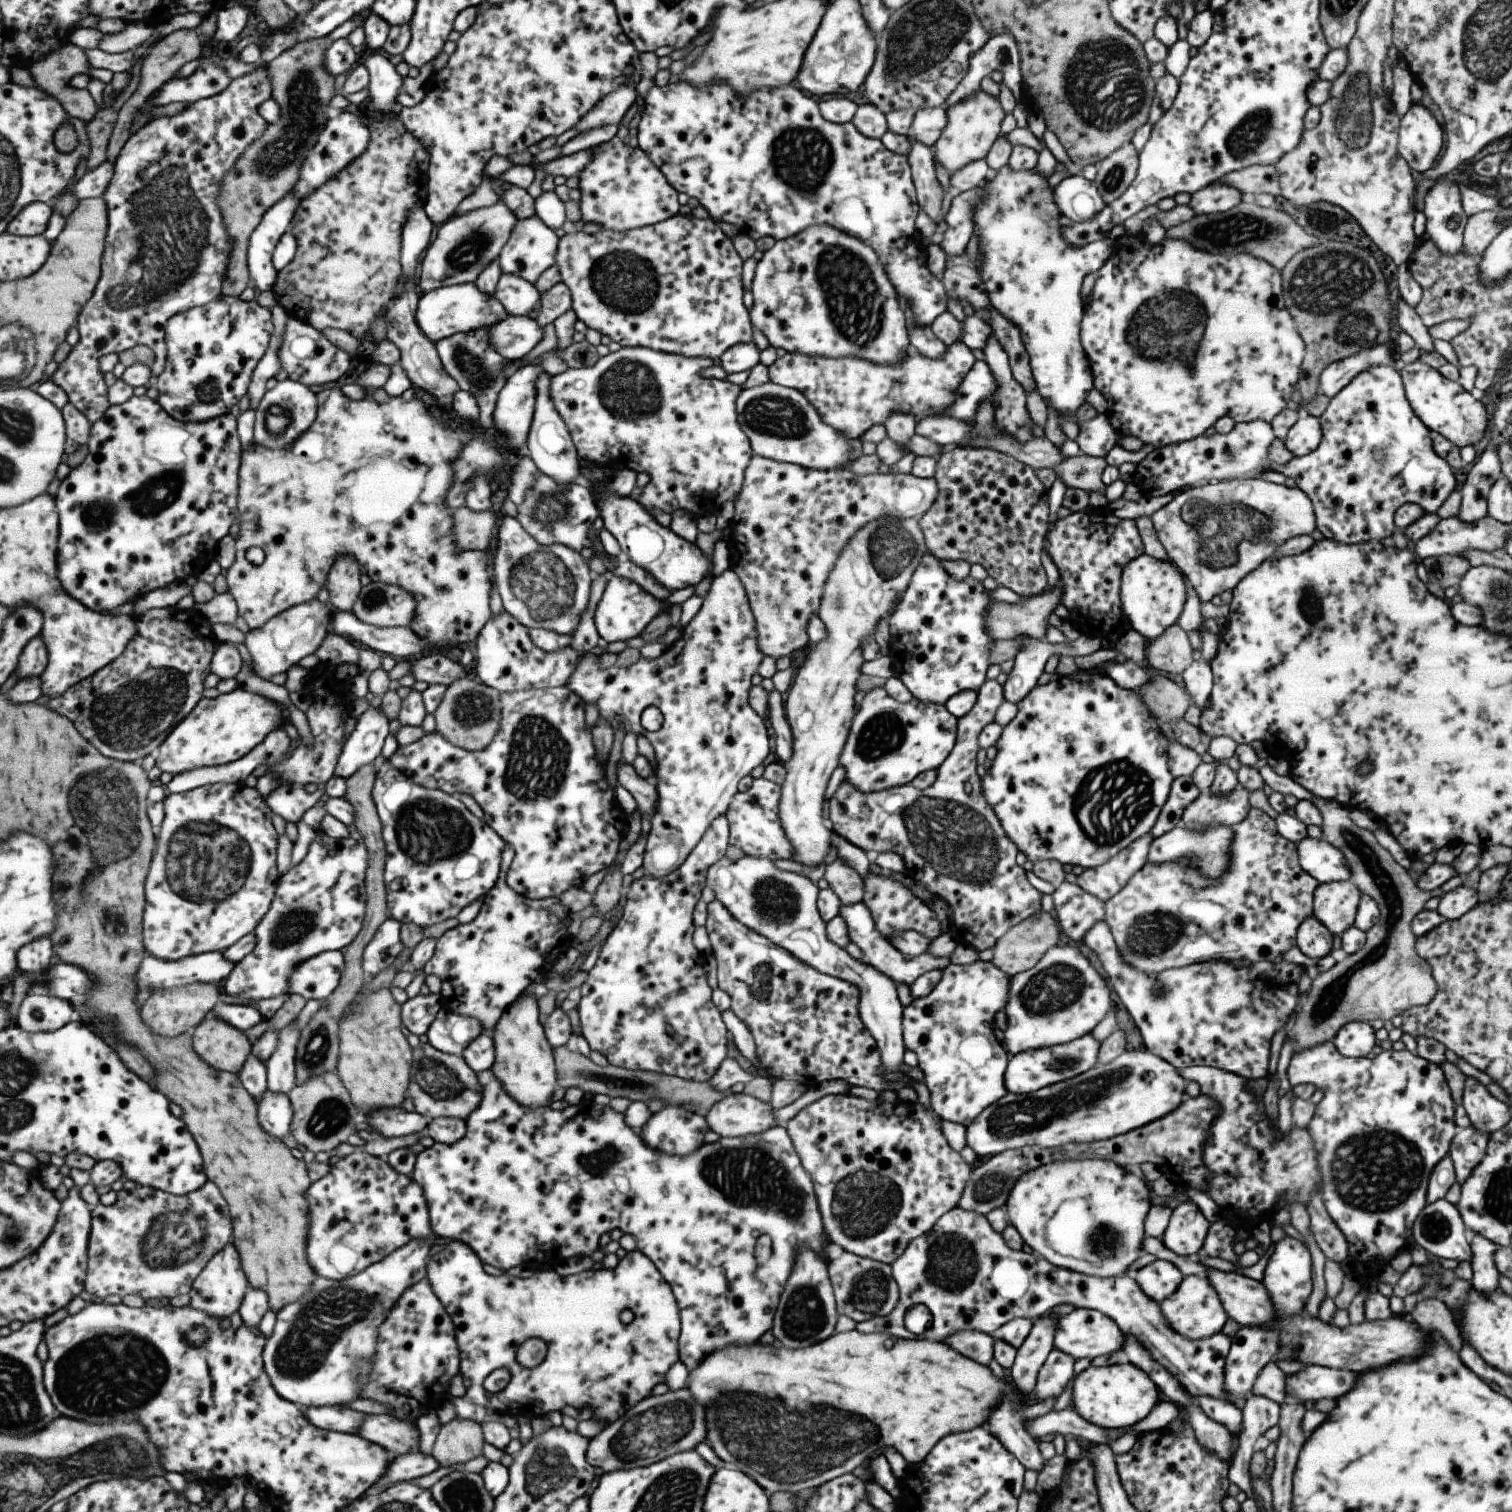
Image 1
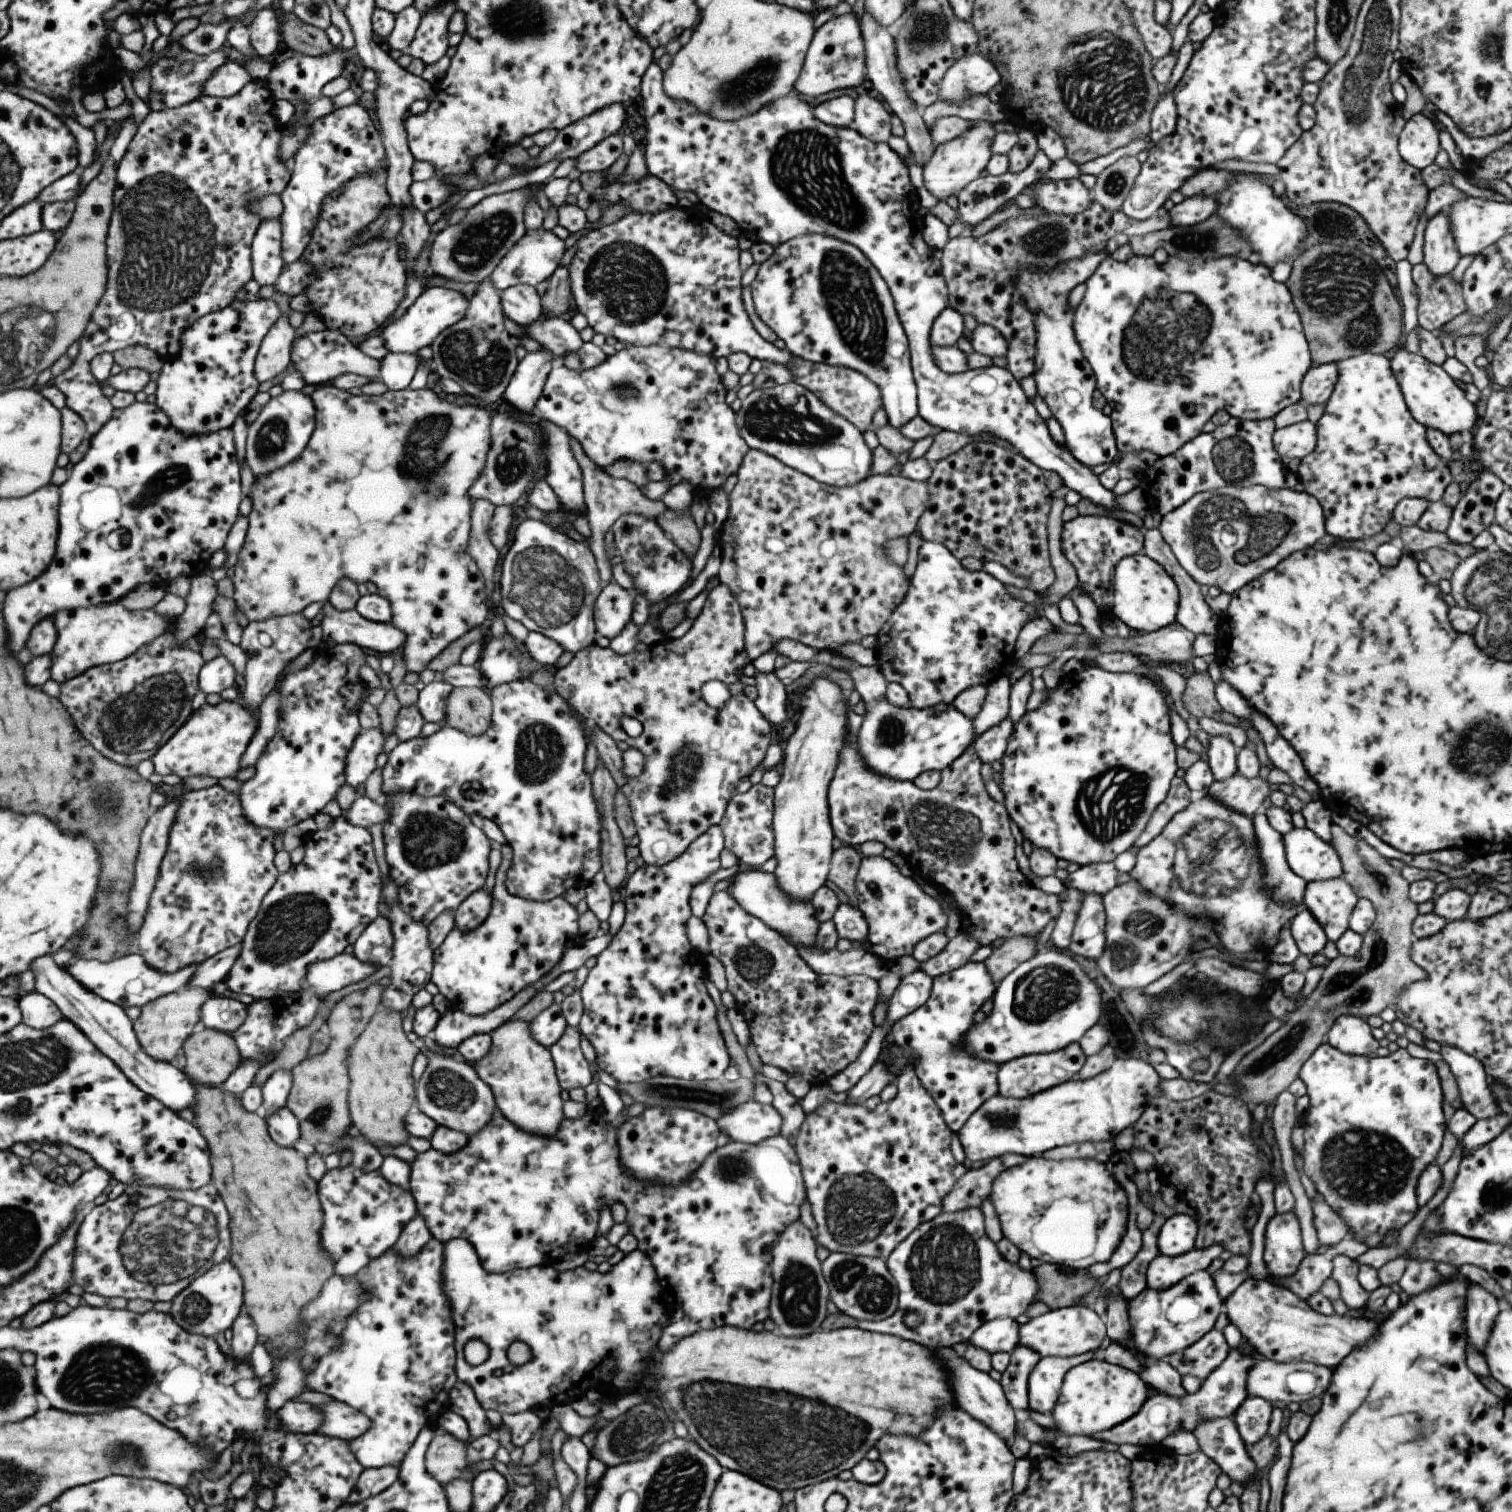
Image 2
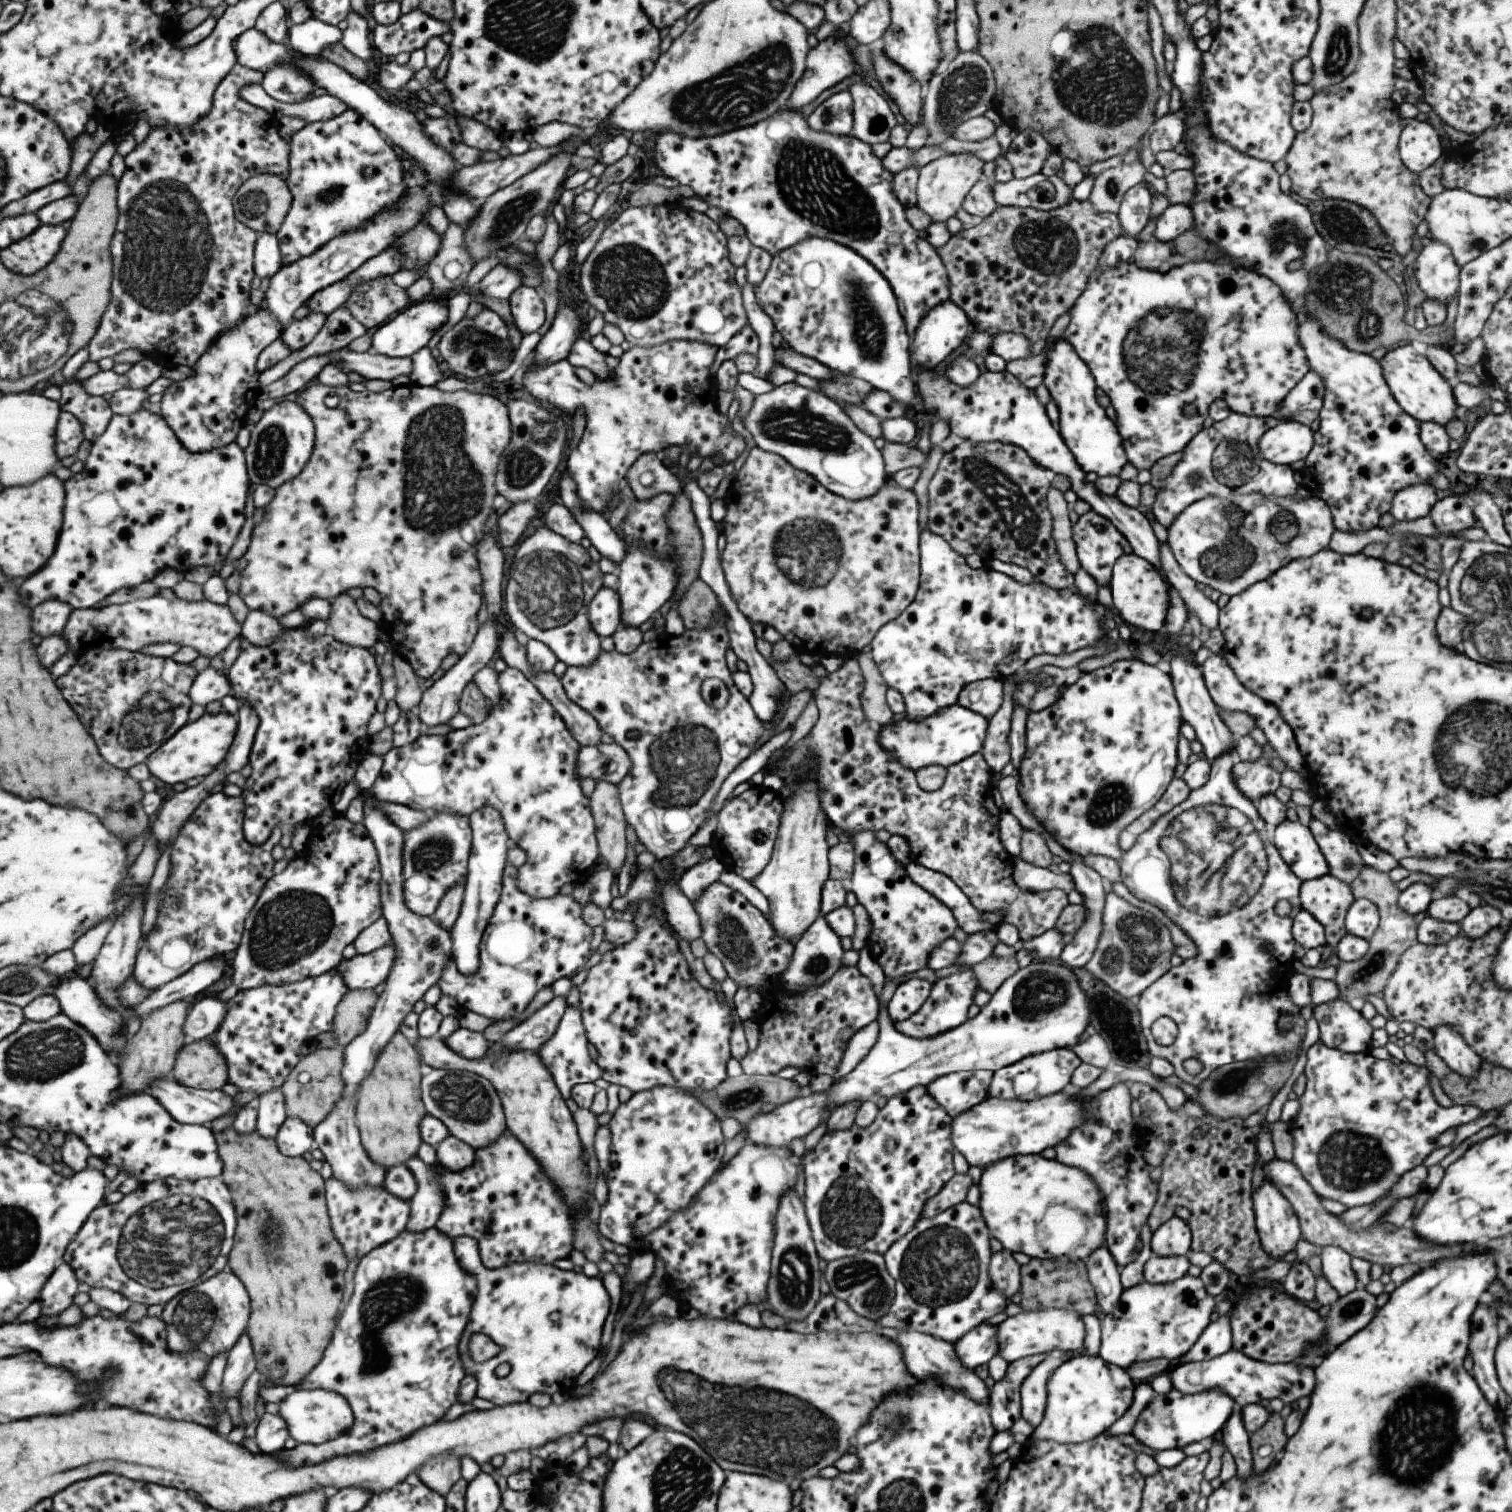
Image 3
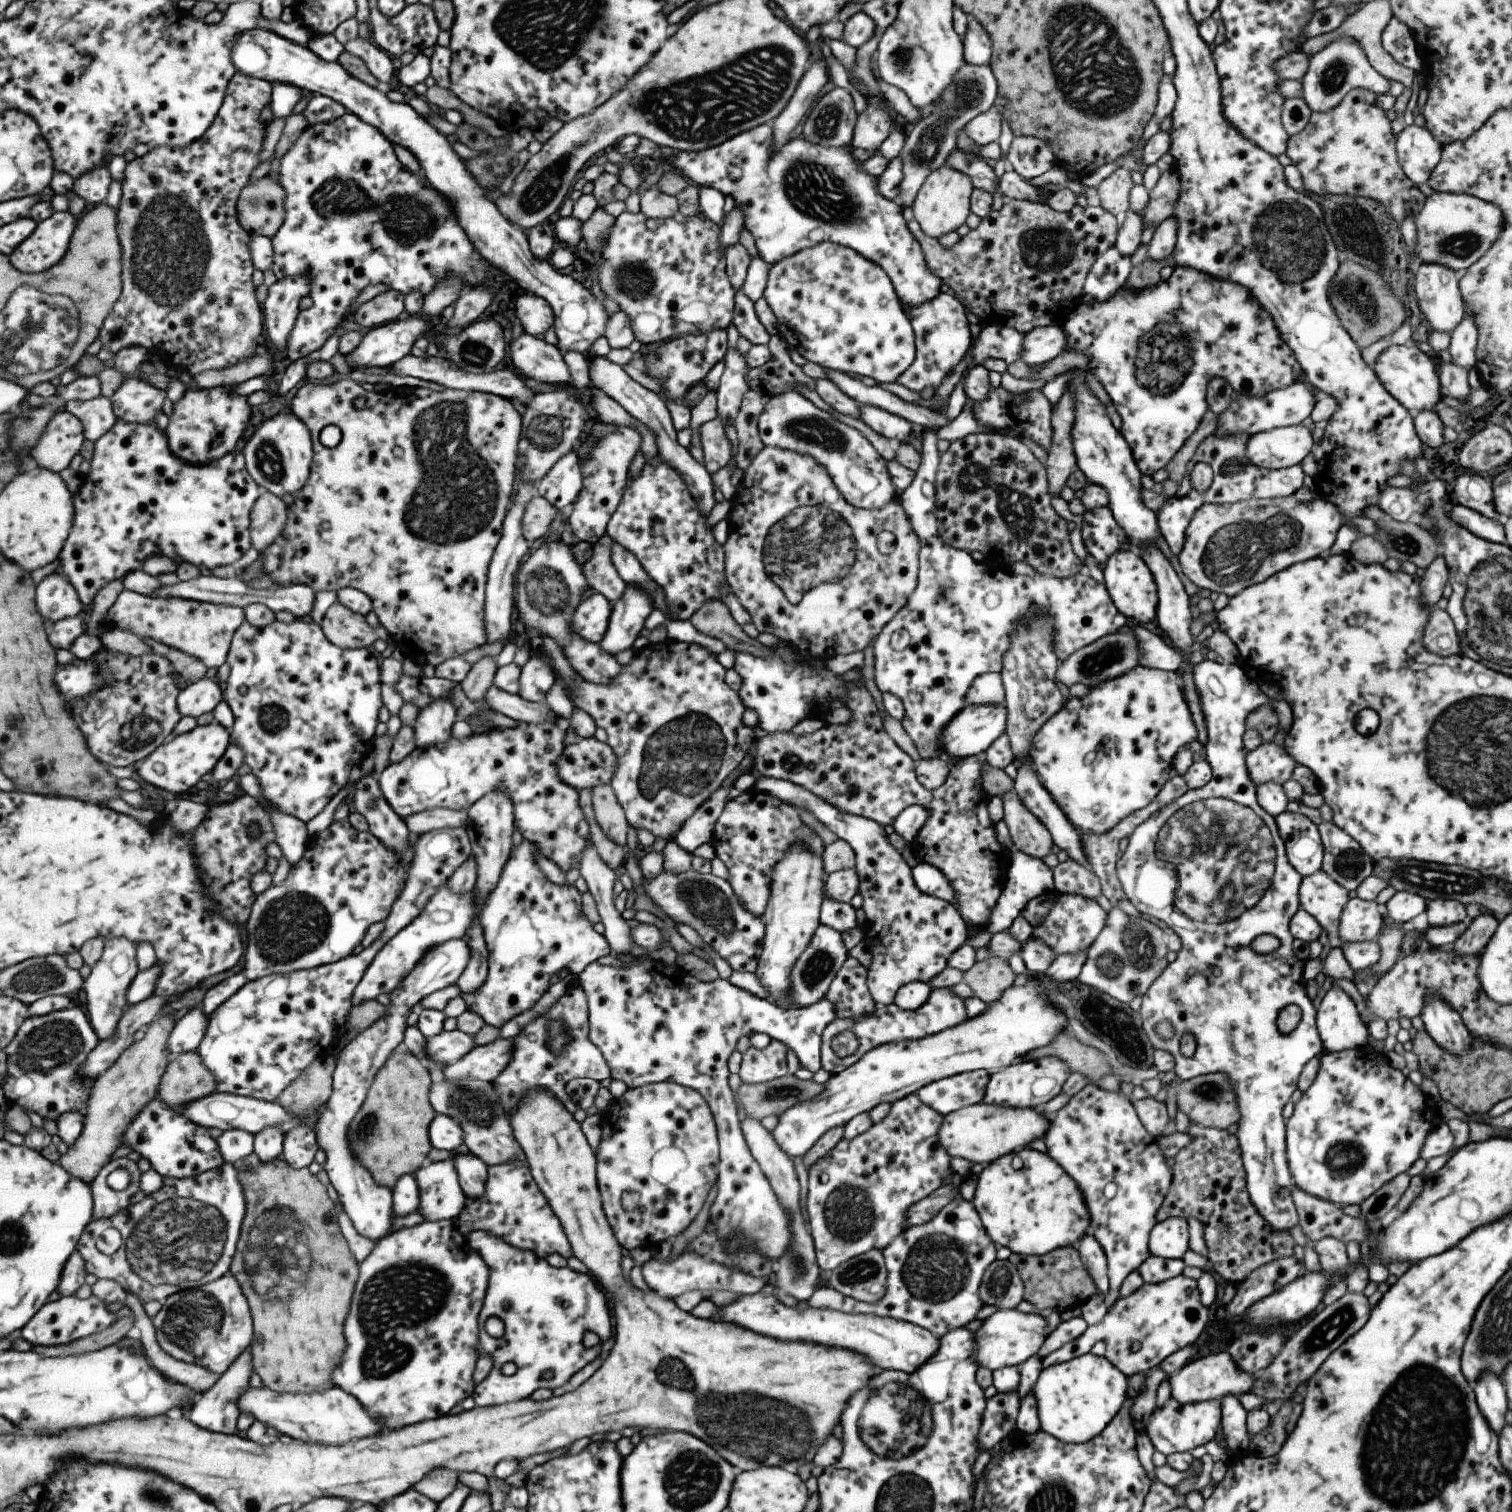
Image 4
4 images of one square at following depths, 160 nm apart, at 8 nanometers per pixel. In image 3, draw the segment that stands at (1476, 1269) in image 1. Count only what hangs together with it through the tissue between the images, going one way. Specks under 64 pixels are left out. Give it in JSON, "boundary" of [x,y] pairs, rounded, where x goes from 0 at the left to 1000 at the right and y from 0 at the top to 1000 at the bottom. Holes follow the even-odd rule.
{"boundary":[[[977,862],[976,868],[973,869],[970,894],[974,899],[972,909],[978,919],[985,929],[994,933],[998,925],[991,917],[988,905],[988,892],[991,887],[990,874],[991,869],[989,866],[983,862]]]}

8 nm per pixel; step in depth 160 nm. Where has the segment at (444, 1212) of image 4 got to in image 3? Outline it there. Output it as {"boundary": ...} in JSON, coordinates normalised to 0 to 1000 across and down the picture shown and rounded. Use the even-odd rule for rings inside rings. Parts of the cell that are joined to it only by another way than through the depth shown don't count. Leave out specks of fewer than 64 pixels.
{"boundary":[[[277,765],[272,765],[269,769],[275,777],[277,787],[271,794],[272,803],[269,813],[272,815],[280,815],[288,811],[294,799],[294,790],[288,780],[290,776],[287,771],[281,770]]]}

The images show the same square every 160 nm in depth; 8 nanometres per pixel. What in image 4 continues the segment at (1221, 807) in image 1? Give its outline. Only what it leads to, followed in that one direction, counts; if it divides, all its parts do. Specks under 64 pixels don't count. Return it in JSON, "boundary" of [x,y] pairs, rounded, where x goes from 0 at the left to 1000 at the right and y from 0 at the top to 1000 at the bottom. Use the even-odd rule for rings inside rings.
{"boundary":[[[834,491],[830,496],[824,498],[823,503],[824,512],[831,521],[835,518],[848,519],[854,515],[857,504],[849,497],[842,492]]]}

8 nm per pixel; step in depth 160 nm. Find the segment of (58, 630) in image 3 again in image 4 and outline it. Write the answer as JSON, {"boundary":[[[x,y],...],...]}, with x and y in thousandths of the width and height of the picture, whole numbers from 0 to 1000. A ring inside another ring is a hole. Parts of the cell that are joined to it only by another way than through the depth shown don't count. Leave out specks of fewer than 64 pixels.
{"boundary":[[[34,379],[24,388],[24,403],[35,412],[50,408],[55,403],[51,390],[44,381]]]}

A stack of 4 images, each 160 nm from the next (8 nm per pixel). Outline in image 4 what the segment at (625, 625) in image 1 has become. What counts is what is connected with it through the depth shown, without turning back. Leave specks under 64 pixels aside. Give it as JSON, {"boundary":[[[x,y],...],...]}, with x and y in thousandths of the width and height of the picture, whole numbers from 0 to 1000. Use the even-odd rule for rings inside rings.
{"boundary":[[[392,391],[381,401],[377,416],[387,423],[396,425],[402,415],[404,406],[403,399],[398,393]]]}

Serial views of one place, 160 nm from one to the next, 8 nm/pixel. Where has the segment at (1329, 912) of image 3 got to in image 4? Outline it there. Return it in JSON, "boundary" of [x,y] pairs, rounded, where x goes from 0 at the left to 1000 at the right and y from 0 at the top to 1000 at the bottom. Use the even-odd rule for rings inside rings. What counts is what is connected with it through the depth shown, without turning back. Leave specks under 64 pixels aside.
{"boundary":[[[874,575],[862,580],[858,586],[860,601],[870,607],[876,615],[880,626],[886,626],[885,607],[892,595],[890,587]]]}

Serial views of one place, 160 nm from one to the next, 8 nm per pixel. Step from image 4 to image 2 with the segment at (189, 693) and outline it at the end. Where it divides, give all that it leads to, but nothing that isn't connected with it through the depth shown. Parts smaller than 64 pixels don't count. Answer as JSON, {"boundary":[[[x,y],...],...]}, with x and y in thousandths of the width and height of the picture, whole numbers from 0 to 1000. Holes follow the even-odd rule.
{"boundary":[[[145,433],[144,435],[137,438],[132,444],[132,456],[136,459],[142,458],[142,459],[146,460],[149,456],[159,453],[158,451],[159,448],[157,444],[155,444],[155,440],[147,433]]]}

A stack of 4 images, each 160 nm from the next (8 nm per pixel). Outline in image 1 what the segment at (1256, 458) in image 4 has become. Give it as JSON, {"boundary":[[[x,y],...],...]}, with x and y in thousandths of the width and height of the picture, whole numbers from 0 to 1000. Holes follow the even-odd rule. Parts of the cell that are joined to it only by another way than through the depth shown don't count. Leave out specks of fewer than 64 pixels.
{"boundary":[[[860,273],[859,276],[852,283],[848,293],[855,302],[860,302],[871,296],[874,288],[872,276]]]}

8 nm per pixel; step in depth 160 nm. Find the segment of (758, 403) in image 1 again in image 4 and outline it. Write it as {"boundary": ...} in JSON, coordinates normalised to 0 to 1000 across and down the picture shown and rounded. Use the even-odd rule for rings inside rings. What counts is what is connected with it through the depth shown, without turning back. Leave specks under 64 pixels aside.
{"boundary":[[[521,258],[505,264],[500,281],[505,295],[521,297],[540,304],[559,332],[565,336],[581,337],[586,332],[593,330],[594,325],[590,321],[586,304],[580,300],[575,292],[565,283],[540,270],[527,259]]]}

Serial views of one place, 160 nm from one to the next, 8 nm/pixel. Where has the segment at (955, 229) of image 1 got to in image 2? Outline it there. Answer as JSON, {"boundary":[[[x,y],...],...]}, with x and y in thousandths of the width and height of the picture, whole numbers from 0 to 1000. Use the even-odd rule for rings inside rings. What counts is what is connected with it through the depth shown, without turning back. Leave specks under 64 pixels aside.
{"boundary":[[[687,98],[683,106],[675,114],[668,114],[666,113],[661,116],[653,116],[643,119],[632,128],[633,132],[632,146],[645,149],[655,141],[659,140],[661,137],[669,133],[673,128],[677,127],[678,124],[687,120],[694,111],[694,108],[694,106]]]}

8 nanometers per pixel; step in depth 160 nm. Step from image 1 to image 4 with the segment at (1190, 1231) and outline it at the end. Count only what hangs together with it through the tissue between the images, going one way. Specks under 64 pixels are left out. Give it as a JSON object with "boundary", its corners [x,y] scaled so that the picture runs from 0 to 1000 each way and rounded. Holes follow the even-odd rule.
{"boundary":[[[772,805],[765,808],[759,816],[761,830],[770,833],[780,833],[786,826],[785,809],[782,805]]]}

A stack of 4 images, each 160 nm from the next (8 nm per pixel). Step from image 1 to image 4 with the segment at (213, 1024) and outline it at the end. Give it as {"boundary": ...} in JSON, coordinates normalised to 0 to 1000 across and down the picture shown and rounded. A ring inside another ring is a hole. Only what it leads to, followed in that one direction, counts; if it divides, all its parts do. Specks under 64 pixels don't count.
{"boundary":[[[130,695],[114,699],[108,710],[104,727],[108,727],[116,734],[144,722],[144,713],[136,704]]]}

